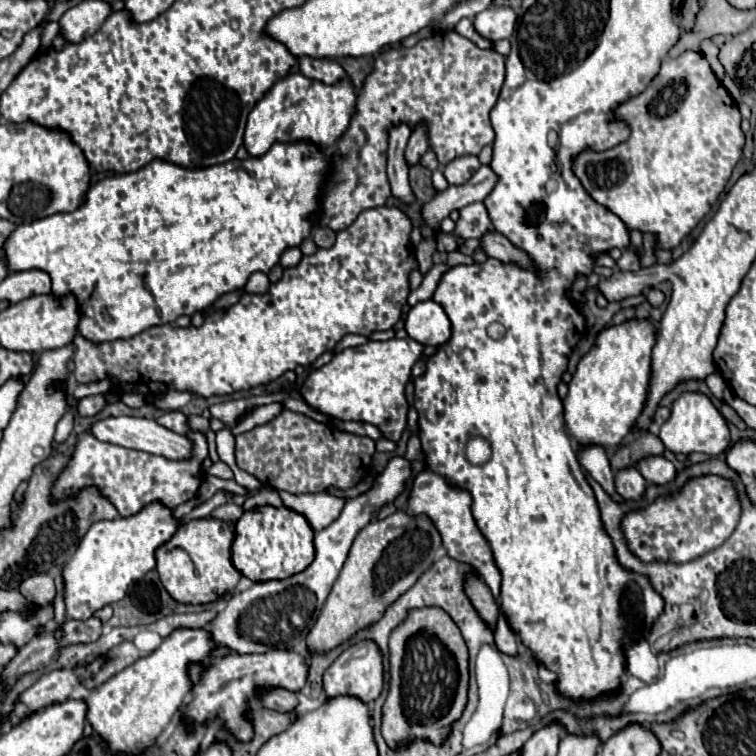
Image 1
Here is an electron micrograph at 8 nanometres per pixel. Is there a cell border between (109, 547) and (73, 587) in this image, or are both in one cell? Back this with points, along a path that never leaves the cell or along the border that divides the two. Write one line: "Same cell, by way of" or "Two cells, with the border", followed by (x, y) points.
Same cell, by way of (109, 561)

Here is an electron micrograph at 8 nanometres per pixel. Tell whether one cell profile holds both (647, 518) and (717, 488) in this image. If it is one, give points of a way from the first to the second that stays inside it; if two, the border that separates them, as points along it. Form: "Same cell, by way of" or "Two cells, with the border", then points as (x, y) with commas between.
Same cell, by way of (703, 481)

